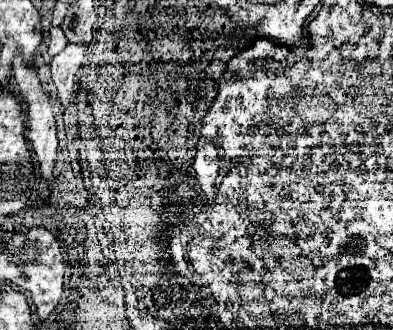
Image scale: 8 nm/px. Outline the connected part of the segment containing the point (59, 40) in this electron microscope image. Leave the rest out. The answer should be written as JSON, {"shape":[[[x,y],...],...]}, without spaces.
{"shape":[[[60,26],[52,28],[52,30],[50,30],[50,44],[48,44],[48,54],[50,54],[50,56],[56,56],[56,54],[60,54],[60,52],[66,48],[66,44],[68,44],[68,40],[66,40],[66,36],[64,36],[62,28],[60,28]]]}

